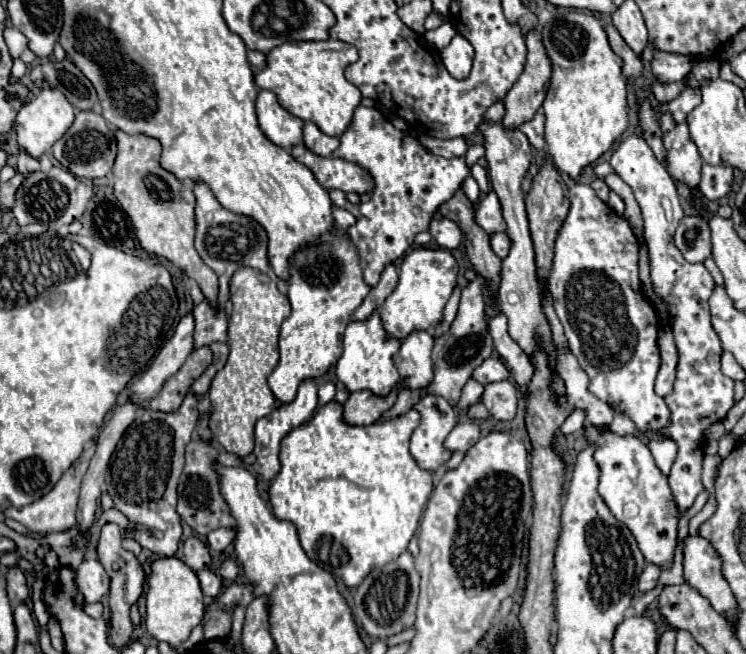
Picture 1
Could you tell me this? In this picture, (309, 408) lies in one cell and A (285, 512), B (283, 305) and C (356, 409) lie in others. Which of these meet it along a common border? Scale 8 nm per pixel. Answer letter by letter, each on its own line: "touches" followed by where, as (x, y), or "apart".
A: touches (285, 436)
B: touches (254, 428)
C: apart

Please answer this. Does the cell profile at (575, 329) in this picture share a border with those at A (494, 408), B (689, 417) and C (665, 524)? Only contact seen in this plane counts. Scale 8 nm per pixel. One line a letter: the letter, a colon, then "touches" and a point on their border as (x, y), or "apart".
A: apart
B: touches (669, 435)
C: touches (652, 457)

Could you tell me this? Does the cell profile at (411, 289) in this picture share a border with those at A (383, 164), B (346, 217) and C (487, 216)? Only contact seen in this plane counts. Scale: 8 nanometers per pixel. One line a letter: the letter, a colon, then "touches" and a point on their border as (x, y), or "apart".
A: touches (404, 255)
B: apart
C: apart

